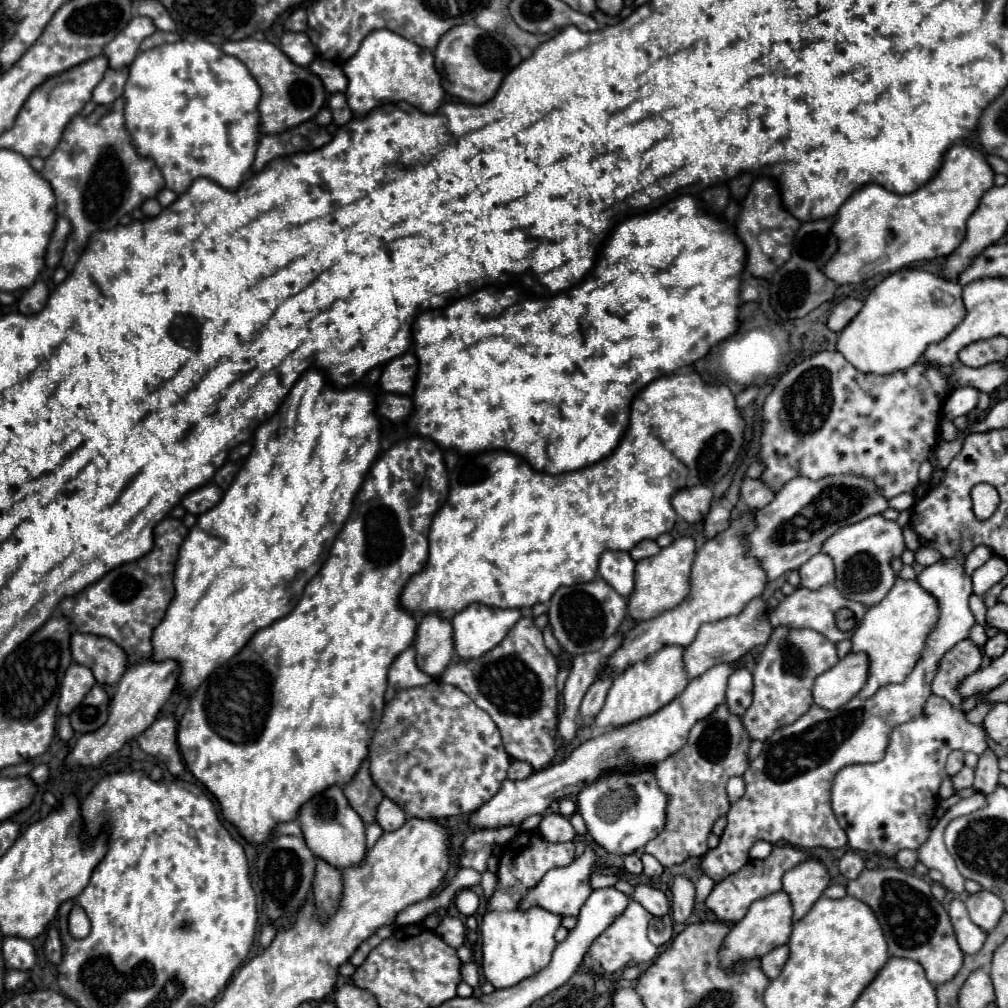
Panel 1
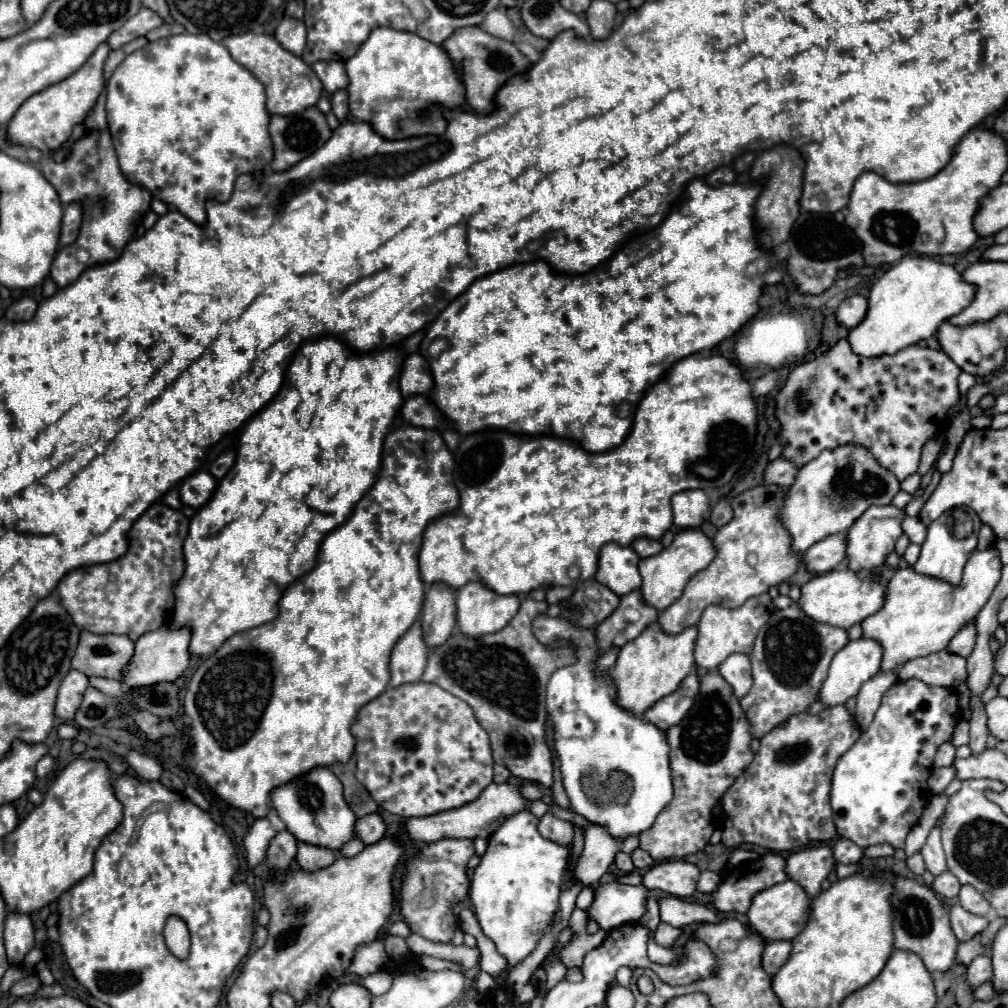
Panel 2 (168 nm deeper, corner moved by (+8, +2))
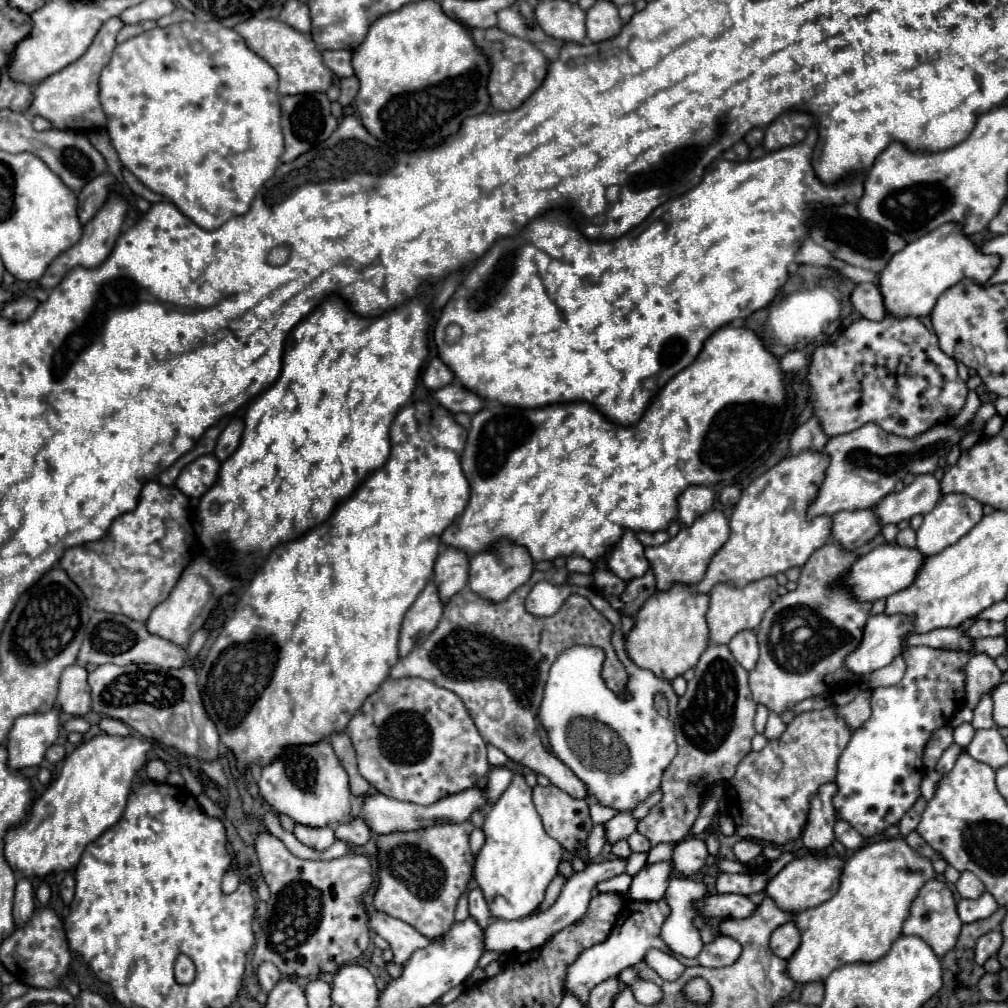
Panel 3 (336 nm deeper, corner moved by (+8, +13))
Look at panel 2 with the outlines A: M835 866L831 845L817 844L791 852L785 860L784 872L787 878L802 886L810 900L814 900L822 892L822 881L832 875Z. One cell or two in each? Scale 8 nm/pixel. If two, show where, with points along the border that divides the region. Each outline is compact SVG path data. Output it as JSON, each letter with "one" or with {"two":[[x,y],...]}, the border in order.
{"A":"one"}

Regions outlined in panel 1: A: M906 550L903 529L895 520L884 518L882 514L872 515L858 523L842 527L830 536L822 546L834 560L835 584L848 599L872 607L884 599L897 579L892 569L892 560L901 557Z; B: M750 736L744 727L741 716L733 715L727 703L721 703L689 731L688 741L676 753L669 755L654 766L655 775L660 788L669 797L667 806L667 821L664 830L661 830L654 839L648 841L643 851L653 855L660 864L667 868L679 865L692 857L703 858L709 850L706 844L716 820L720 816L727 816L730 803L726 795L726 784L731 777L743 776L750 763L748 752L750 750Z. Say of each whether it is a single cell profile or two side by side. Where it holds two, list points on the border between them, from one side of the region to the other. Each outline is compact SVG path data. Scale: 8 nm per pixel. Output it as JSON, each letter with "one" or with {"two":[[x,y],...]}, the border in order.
{"A":"one","B":"one"}

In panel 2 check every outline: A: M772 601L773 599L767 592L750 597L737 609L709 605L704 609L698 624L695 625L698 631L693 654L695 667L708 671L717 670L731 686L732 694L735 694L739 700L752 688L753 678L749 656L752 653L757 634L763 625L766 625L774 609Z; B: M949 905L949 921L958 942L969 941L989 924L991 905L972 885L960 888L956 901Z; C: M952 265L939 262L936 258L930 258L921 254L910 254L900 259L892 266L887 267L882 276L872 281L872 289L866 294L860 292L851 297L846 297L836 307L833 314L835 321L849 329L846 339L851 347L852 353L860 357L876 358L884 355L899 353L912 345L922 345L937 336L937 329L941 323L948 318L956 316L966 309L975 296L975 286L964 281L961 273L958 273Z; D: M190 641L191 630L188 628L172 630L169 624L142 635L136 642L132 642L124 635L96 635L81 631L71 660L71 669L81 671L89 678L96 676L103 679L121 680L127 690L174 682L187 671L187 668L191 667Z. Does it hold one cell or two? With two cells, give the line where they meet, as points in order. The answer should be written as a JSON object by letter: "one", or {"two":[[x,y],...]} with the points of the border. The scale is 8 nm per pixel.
{"A":{"two":[[748,656],[742,652],[734,652],[717,669]]},"B":{"two":[[956,901],[969,912],[987,916]]},"C":{"two":[[866,294],[867,308],[865,314],[849,330]]},"D":{"two":[[135,642],[133,653],[122,668],[121,679]]}}

